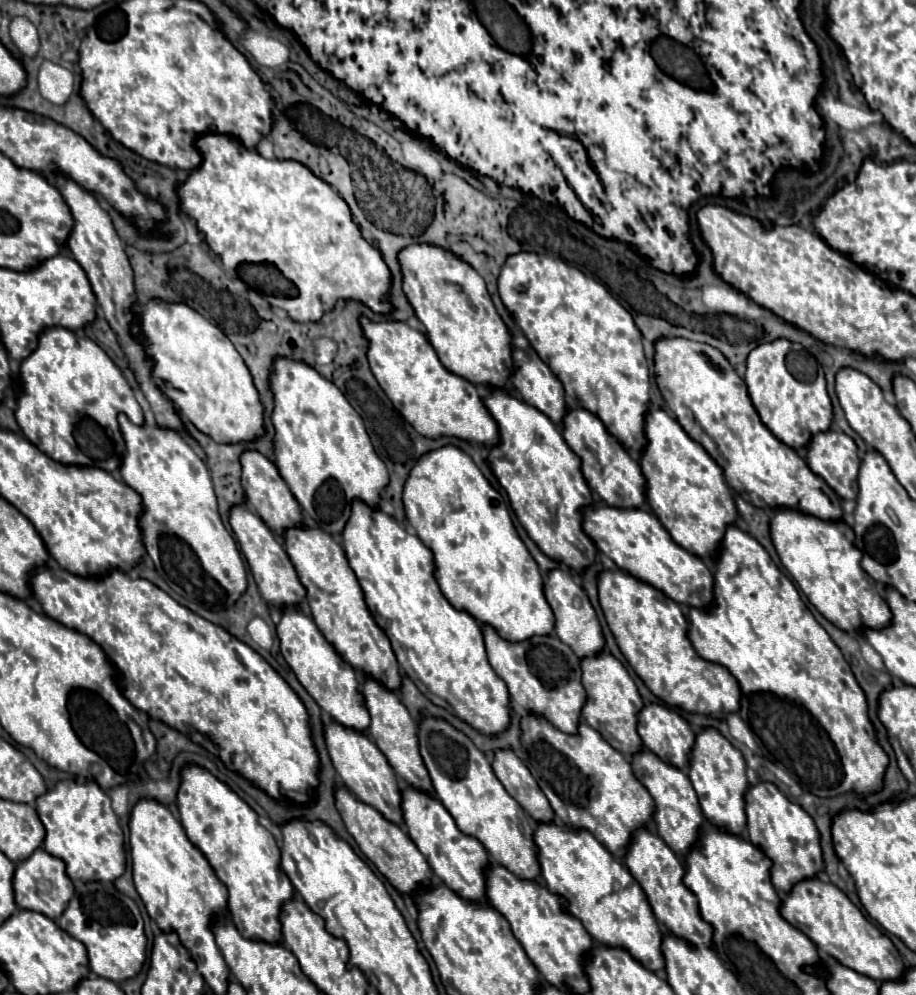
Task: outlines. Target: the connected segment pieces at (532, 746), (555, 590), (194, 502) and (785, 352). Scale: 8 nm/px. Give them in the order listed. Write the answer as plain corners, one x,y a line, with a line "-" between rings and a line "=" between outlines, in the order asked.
528,714
520,720
520,730
522,742
518,756
546,794
558,820
566,822
566,826
590,830
598,842
622,858
630,830
634,830
634,826
648,826
650,810
654,810
654,800
634,778
626,758
586,722
578,724
576,734
564,734
546,718
=
554,568
548,572
548,578
544,582
544,596
556,616
556,636
566,642
576,654
578,658
584,656
594,656
604,648
604,638
602,638
602,628
600,622
596,618
596,612
588,600
588,596
584,594
584,590
570,578
570,574
562,568
=
118,414
118,422
126,442
120,474
142,498
138,526
156,572
186,600
210,610
230,608
246,590
246,568
234,538
220,520
206,464
172,428
136,426
126,414
=
786,338
756,346
748,354
744,380
762,422
790,448
804,448
814,434
830,428
832,404
826,392
824,372
804,346
798,348

